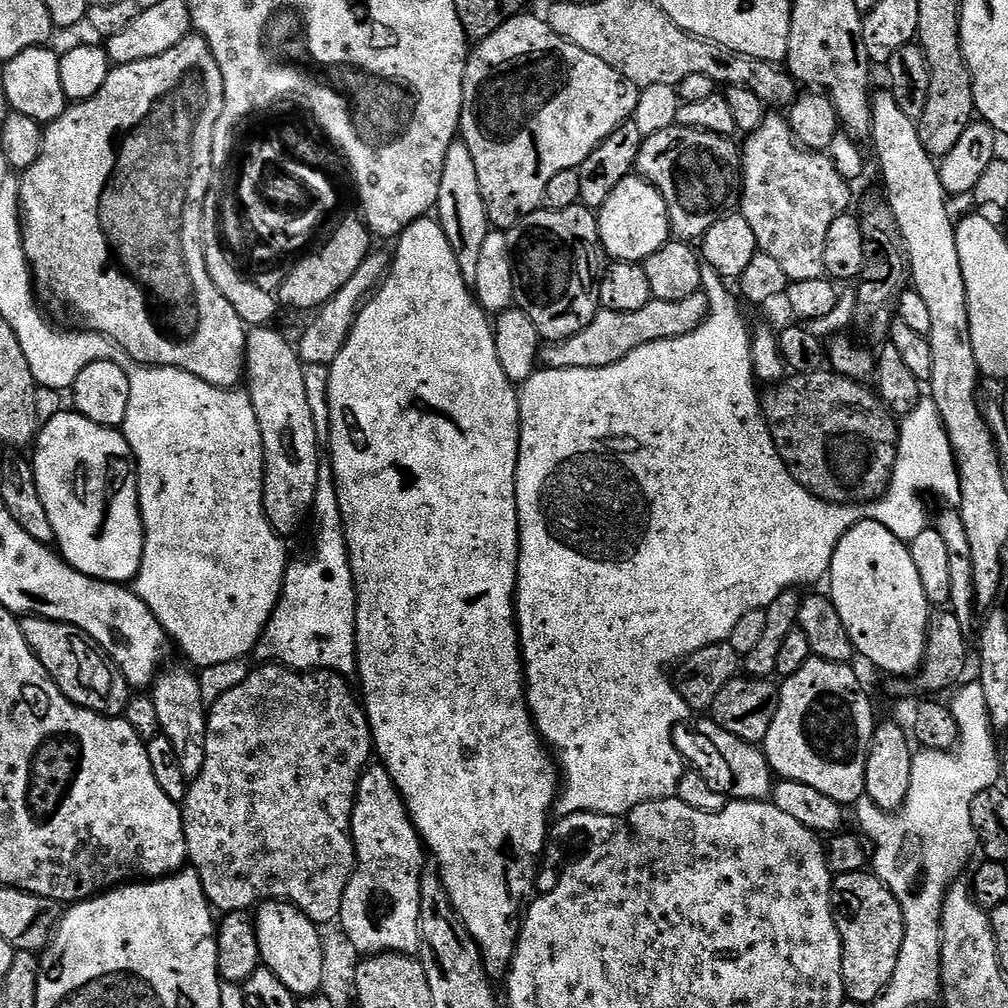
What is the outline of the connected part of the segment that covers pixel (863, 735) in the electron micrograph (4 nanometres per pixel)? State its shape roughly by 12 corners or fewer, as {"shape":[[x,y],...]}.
{"shape":[[852,667],[779,685],[762,745],[777,777],[864,797],[878,723]]}

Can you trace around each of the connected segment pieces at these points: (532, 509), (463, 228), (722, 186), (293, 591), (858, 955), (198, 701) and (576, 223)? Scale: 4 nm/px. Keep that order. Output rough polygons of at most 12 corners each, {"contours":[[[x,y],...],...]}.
{"contours":[[[708,316],[518,388],[555,815],[673,799],[668,664],[960,502],[938,406],[828,504]],[[463,142],[446,150],[435,211],[472,281],[490,225]],[[673,126],[644,137],[635,175],[699,241],[737,207],[735,139]],[[331,459],[312,553],[284,571],[257,661],[357,675],[356,587]],[[865,870],[833,879],[851,1003],[875,1005],[898,966],[902,910]],[[161,671],[150,689],[161,733],[190,782],[208,733],[197,673]],[[577,203],[507,233],[541,341],[594,322],[600,221]]]}

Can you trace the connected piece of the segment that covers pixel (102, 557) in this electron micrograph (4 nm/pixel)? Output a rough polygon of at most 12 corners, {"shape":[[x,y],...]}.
{"shape":[[69,410],[30,463],[59,555],[123,585],[142,566],[123,431]]}

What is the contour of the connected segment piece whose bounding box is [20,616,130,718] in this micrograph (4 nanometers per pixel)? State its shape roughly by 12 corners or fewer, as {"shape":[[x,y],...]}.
{"shape":[[78,626],[20,629],[70,703],[123,717],[126,678]]}

